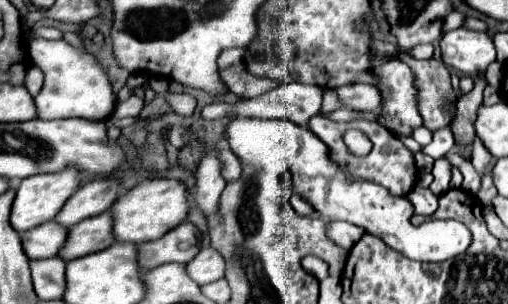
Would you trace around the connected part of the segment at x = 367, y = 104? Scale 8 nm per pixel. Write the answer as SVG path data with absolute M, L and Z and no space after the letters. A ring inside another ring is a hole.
M351 84L351 86L343 86L339 90L339 96L343 96L343 100L347 100L347 108L353 110L381 110L385 104L385 96L377 86L369 86L369 84Z

